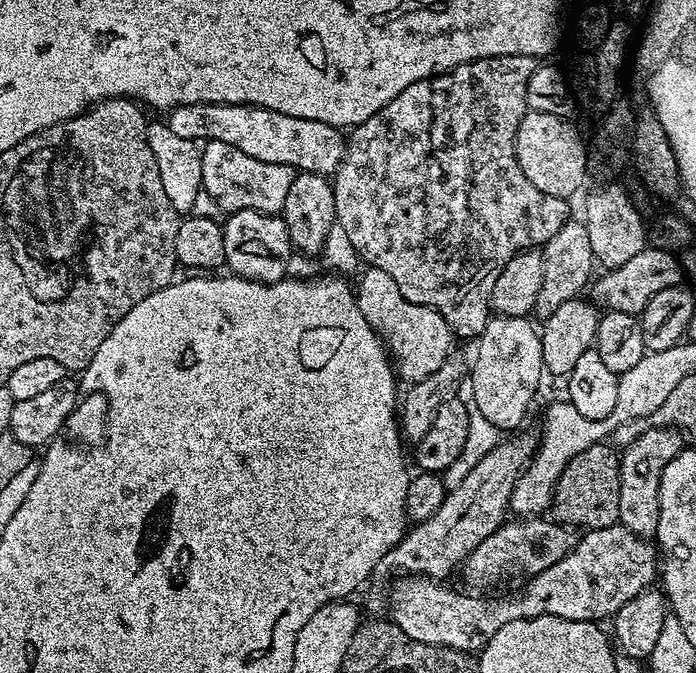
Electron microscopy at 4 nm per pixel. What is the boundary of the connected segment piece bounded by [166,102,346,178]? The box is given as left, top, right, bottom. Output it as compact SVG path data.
M198 102L178 106L167 113L166 122L170 130L182 138L197 142L226 142L226 146L234 146L234 150L258 158L258 162L290 166L300 174L313 172L319 176L335 177L344 157L346 136L341 129L326 122L314 122L314 118L294 118L253 104Z

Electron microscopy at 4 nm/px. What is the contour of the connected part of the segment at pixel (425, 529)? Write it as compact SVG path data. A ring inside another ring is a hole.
M535 435L516 436L509 444L507 441L490 450L490 454L486 454L486 458L482 458L482 462L478 462L470 474L466 474L460 485L445 495L442 506L433 516L419 521L404 539L384 555L380 568L395 574L427 576L429 580L447 581L447 576L455 568L457 571L465 558L505 523L512 503L512 491L536 453L537 443Z

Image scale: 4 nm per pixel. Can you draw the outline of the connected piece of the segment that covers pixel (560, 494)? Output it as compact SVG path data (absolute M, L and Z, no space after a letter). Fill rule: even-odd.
M605 442L590 446L590 450L582 450L568 465L556 483L556 493L552 496L551 515L561 524L569 525L577 530L608 528L619 521L618 494L620 493L620 456L611 443Z

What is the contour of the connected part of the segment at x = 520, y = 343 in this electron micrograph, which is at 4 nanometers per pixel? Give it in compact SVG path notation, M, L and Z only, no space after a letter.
M493 315L478 338L476 357L470 364L474 402L489 422L501 430L516 428L528 416L528 407L540 388L540 375L545 375L542 342L537 325L523 316Z

